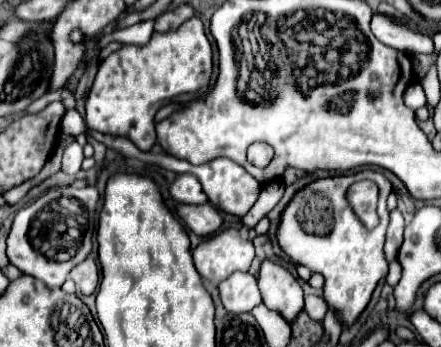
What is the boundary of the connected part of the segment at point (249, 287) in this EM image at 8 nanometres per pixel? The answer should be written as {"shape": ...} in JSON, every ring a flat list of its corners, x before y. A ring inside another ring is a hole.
{"shape":[[233,272,219,284,219,296,227,312,251,312,261,302,257,278,249,272]]}

